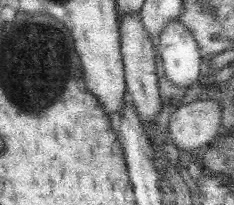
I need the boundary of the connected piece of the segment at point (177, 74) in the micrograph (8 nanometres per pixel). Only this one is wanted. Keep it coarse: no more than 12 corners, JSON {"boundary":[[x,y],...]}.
{"boundary":[[177,20],[159,34],[163,78],[187,90],[201,54]]}

